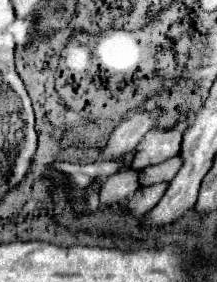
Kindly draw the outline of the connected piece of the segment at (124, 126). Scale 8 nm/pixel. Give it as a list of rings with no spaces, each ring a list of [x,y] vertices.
[[[149,110],[149,112],[139,112],[129,116],[127,120],[123,120],[111,134],[109,144],[103,152],[103,158],[117,158],[127,150],[133,150],[143,136],[153,128],[155,120],[159,116],[159,110]]]

